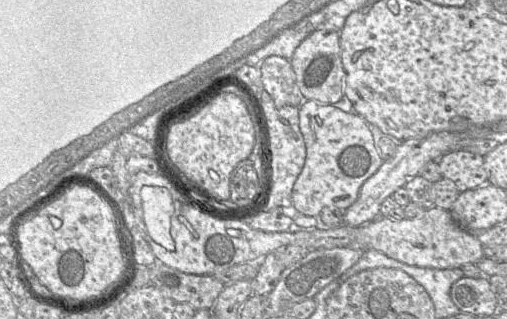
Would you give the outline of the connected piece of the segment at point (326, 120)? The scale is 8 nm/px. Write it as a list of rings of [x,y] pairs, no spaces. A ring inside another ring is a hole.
[[[305,100],[300,106],[300,130],[303,135],[305,147],[306,147],[306,159],[302,171],[298,175],[291,193],[292,206],[301,214],[307,216],[318,216],[324,207],[335,207],[338,209],[347,209],[351,206],[358,197],[362,184],[371,177],[383,163],[383,159],[380,157],[375,138],[369,129],[369,124],[360,115],[346,106],[346,103],[342,104],[322,104],[316,101]]]

